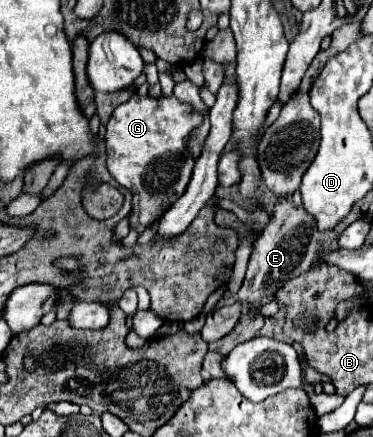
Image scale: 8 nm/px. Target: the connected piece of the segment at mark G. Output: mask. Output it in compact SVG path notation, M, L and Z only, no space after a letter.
M133 94L111 114L105 134L107 170L133 194L129 226L139 234L153 226L185 192L195 166L195 158L189 150L189 134L201 126L201 122L201 112L177 102L175 96L153 98L149 94Z

